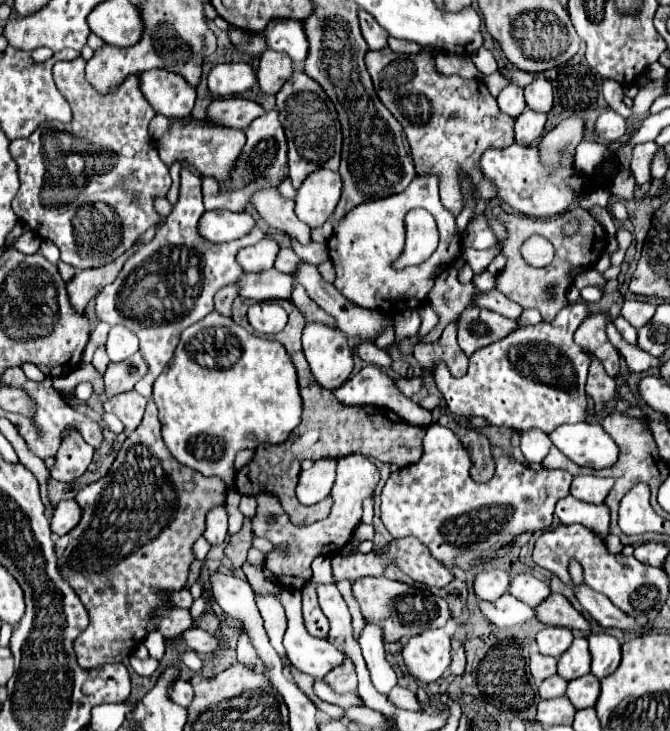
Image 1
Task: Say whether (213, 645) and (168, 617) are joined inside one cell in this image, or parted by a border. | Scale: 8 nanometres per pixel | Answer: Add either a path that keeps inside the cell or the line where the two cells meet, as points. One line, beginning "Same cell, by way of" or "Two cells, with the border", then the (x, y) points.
Two cells, with the border (171, 642), (173, 638), (181, 636), (181, 634), (184, 634), (187, 630), (189, 630), (189, 628), (192, 628), (194, 626)

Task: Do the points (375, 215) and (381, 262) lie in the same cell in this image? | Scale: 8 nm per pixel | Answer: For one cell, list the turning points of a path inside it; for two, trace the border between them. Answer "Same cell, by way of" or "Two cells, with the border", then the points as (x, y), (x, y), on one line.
Same cell, by way of (370, 250)

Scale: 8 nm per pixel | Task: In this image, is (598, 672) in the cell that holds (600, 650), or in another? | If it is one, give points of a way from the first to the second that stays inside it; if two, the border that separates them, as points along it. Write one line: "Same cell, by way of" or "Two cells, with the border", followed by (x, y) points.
Same cell, by way of (597, 661)

